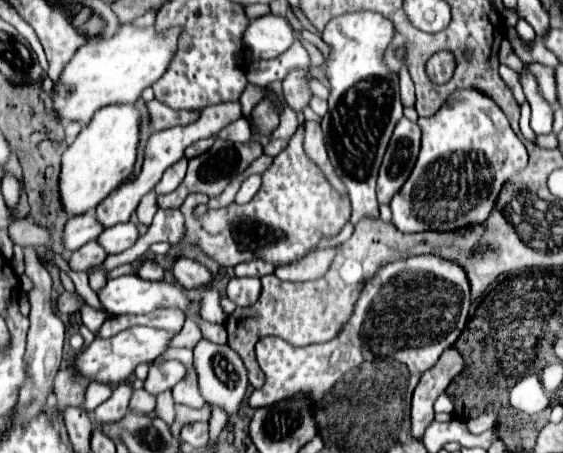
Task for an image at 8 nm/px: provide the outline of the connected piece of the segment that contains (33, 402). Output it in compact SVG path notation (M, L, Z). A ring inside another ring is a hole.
M24 247L26 255L26 275L34 281L34 291L30 293L30 331L28 331L28 347L26 347L26 367L30 373L30 381L26 387L20 391L20 401L18 401L18 419L30 419L42 411L42 405L46 403L48 393L52 391L52 381L54 375L58 373L62 365L62 349L64 349L64 339L66 339L66 327L62 319L54 313L52 303L50 303L50 287L52 287L52 277L48 267L40 261L38 253L32 247Z

